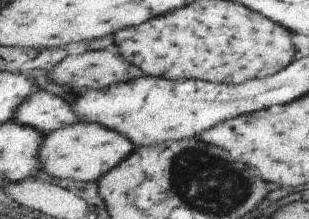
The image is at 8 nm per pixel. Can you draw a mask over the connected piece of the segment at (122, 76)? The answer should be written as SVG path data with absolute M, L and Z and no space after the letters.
M87 51L81 55L68 55L49 71L50 79L56 84L69 86L74 93L86 89L105 89L119 82L132 81L132 65L120 54Z

